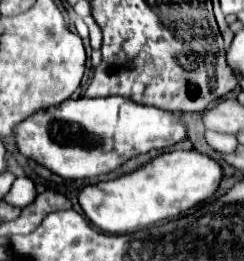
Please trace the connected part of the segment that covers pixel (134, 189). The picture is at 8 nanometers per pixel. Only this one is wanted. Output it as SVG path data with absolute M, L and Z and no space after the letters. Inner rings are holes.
M176 149L150 159L132 173L82 187L78 203L90 223L94 223L100 231L132 233L162 219L172 219L200 201L208 201L218 191L222 177L220 165L208 155L202 155L194 149Z

